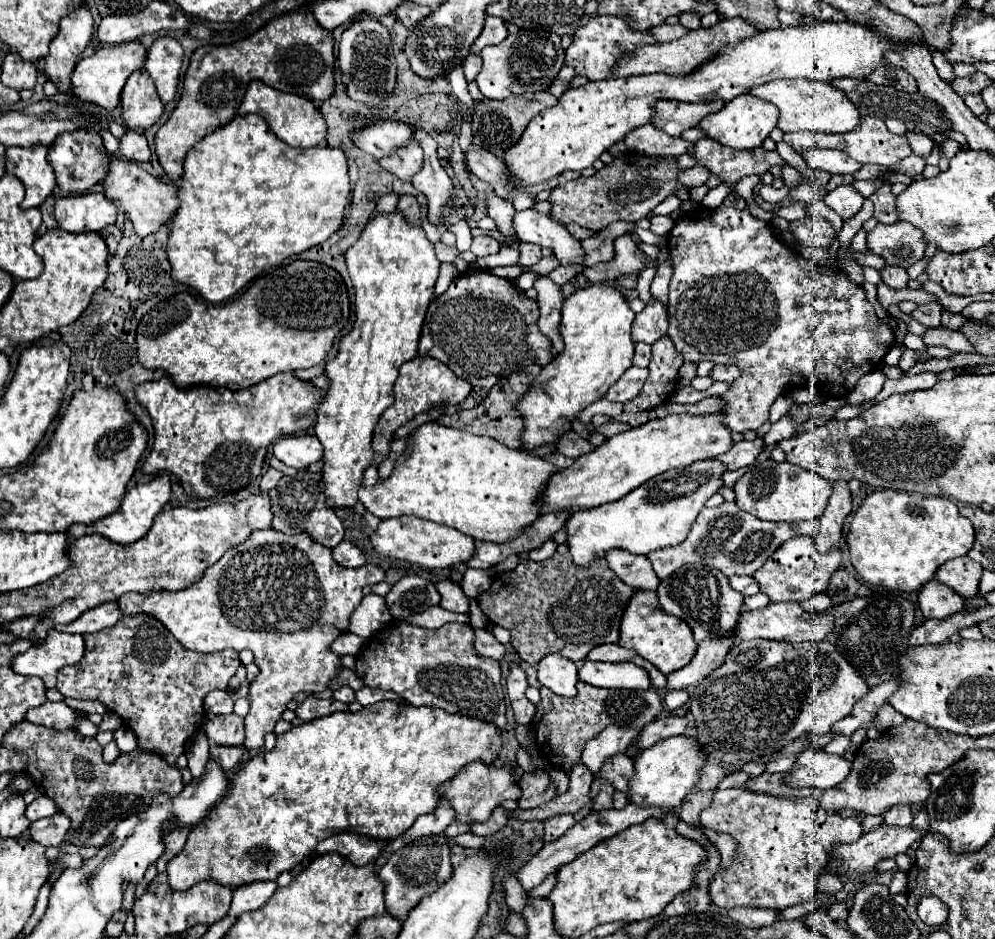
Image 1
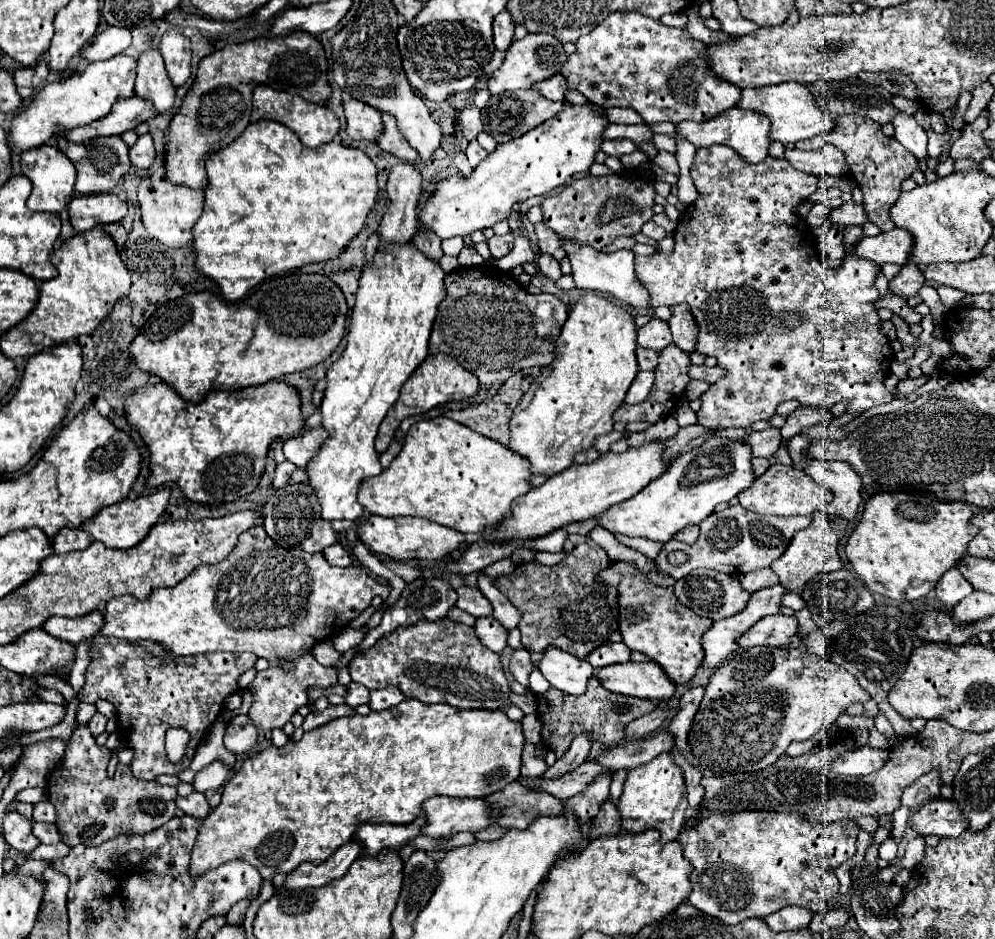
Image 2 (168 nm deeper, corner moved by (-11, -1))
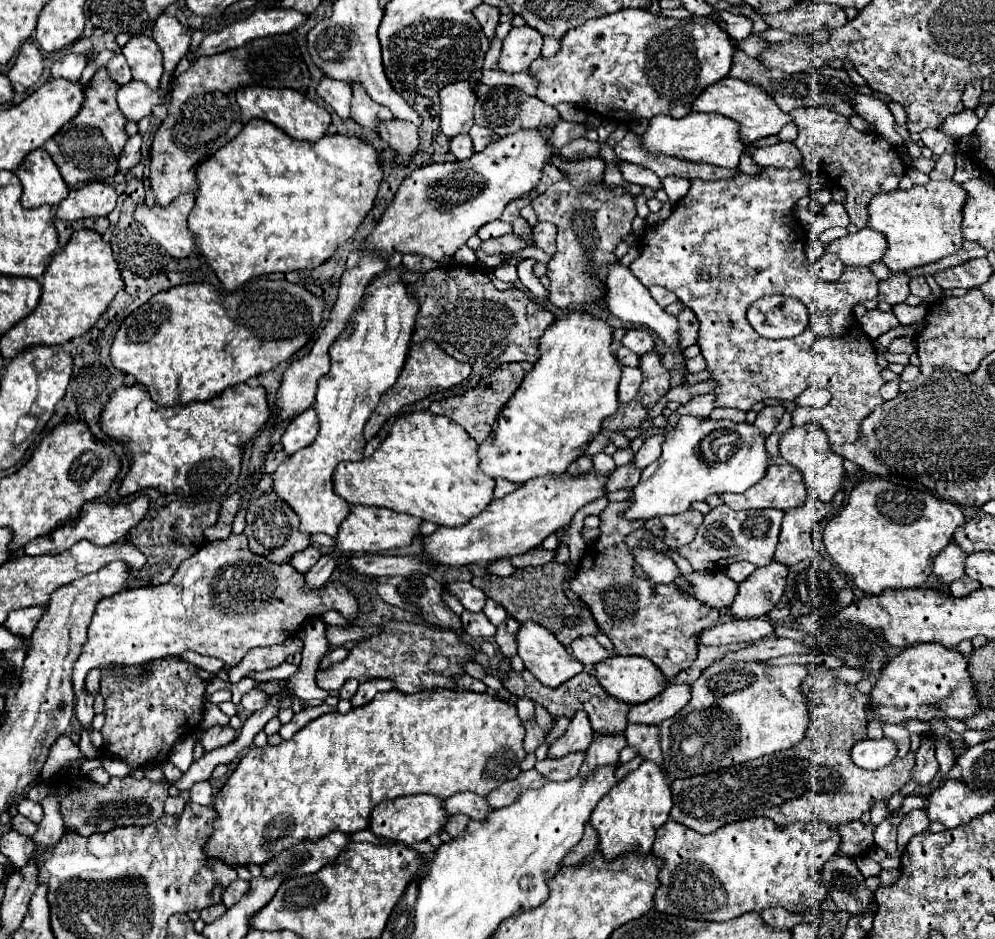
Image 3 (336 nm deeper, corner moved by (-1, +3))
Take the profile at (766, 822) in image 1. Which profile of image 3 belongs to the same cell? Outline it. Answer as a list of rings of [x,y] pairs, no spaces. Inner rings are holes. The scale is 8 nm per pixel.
[[[753,818],[727,824],[707,836],[667,820],[657,830],[651,848],[651,854],[663,860],[653,908],[671,916],[715,922],[773,906],[805,912],[827,896],[827,890],[811,880],[813,872],[835,856],[839,840],[827,824],[775,826],[769,818]]]

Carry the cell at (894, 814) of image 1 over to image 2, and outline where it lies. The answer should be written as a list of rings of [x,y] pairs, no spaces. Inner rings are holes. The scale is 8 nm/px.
[[[929,772],[923,774],[919,780],[915,780],[911,786],[905,788],[903,796],[901,796],[901,806],[907,806],[911,812],[917,810],[921,804],[933,800],[935,796],[939,796],[939,772]]]

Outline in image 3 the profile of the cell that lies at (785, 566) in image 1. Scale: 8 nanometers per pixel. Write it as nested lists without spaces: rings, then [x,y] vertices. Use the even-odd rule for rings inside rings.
[[[809,492],[807,502],[799,508],[791,508],[783,516],[779,544],[775,548],[775,560],[793,566],[801,560],[811,560],[817,556],[817,548],[813,546],[811,532],[813,526],[827,518],[833,510],[843,506],[843,492],[837,492],[831,502],[823,502],[815,492]]]

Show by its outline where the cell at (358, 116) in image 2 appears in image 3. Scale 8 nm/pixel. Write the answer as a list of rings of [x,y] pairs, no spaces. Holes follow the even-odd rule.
[[[323,76],[323,80],[317,86],[317,94],[325,100],[325,104],[329,104],[343,120],[351,118],[349,114],[349,102],[351,102],[351,86],[341,82],[341,80],[333,80],[329,76]]]

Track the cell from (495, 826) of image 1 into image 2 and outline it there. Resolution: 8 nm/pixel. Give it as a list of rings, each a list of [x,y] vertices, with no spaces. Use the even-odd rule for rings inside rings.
[[[491,824],[489,828],[481,830],[475,834],[477,840],[497,840],[499,836],[503,836],[507,832],[507,828],[499,828],[499,824]]]

